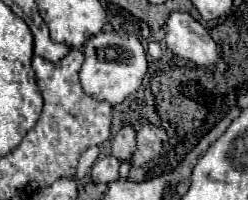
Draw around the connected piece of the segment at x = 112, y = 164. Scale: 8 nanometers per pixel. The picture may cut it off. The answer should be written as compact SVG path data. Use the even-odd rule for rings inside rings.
M105 155L91 167L93 183L111 183L119 177L119 161L113 155Z

